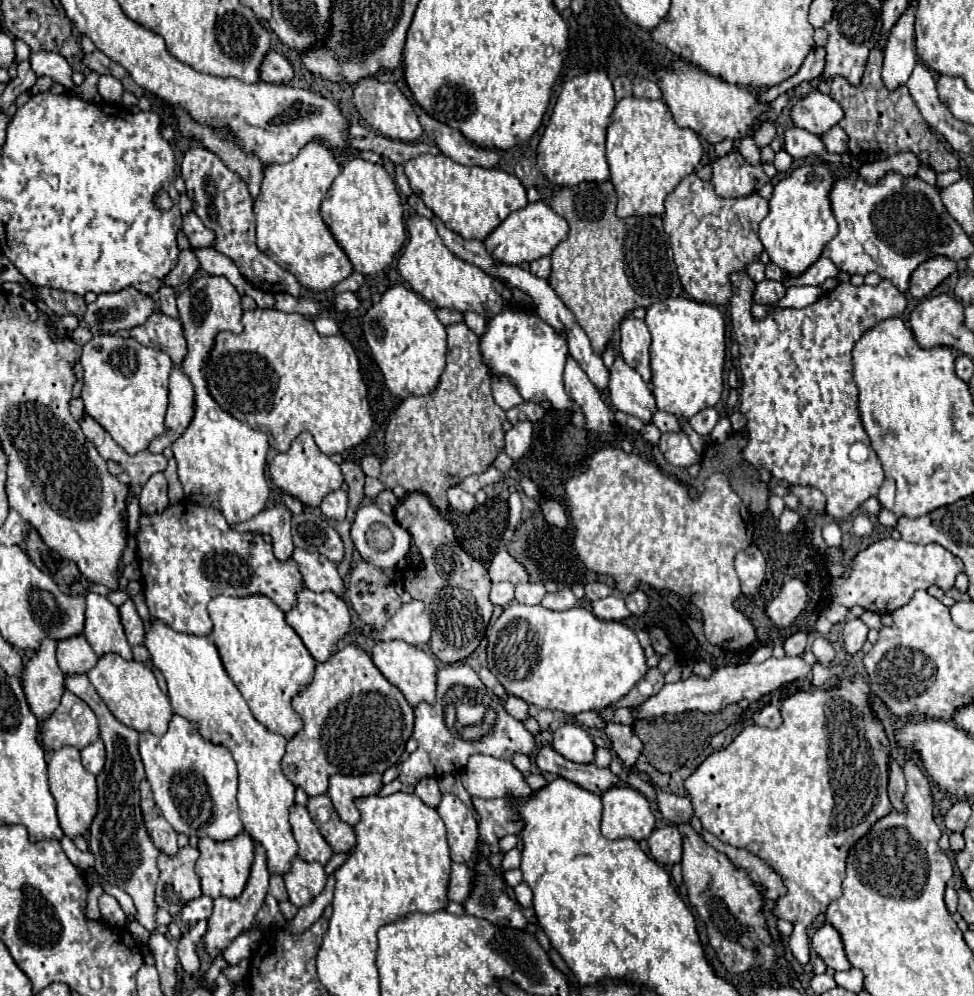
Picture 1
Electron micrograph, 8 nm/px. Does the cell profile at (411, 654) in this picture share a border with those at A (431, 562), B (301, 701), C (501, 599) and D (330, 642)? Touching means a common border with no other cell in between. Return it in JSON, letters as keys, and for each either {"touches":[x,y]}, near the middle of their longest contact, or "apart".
{"A":{"touches":[432,655]},"B":{"touches":[391,683]},"C":"apart","D":"apart"}

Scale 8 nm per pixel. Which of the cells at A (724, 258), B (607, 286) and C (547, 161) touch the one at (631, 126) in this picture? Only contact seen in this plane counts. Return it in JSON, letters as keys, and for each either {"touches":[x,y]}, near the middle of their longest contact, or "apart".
{"A":{"touches":[671,191]},"B":{"touches":[630,215]},"C":{"touches":[605,141]}}

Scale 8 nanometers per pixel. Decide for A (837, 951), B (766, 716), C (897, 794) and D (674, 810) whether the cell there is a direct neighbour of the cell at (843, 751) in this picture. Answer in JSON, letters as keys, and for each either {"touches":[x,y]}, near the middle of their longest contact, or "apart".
{"A":{"touches":[810,945]},"B":{"touches":[770,727]},"C":{"touches":[887,787]},"D":{"touches":[692,804]}}

